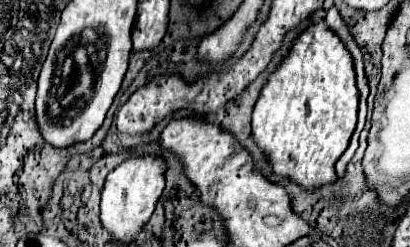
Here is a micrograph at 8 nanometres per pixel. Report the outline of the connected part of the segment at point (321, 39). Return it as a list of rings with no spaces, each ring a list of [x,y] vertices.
[[[325,22],[311,24],[261,90],[253,110],[253,142],[267,156],[275,176],[289,178],[307,192],[329,186],[337,180],[335,162],[355,130],[357,102],[351,54]]]

